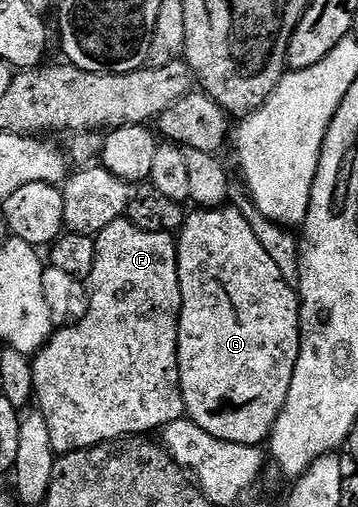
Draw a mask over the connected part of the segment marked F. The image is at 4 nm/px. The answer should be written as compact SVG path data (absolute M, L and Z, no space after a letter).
M123 218L104 226L104 230L100 230L94 237L94 245L96 246L96 260L92 262L92 274L85 281L88 293L86 313L74 324L59 327L32 360L33 399L36 401L37 411L44 414L44 422L48 422L48 439L55 454L84 450L102 444L106 440L121 440L123 436L154 434L166 425L186 416L178 369L178 319L182 309L182 295L178 277L178 246L175 237L168 232L152 234L148 230L140 230L140 226L132 226L130 220Z

